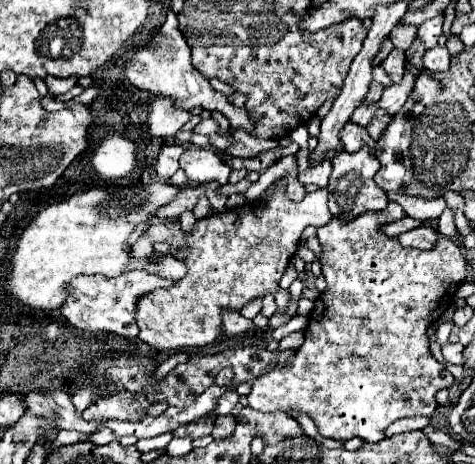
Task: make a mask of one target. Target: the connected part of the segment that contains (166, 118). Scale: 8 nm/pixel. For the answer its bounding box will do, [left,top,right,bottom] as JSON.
[149,97,191,139]

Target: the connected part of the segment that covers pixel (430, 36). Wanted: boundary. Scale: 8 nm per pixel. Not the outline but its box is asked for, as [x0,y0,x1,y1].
[417,15,443,49]

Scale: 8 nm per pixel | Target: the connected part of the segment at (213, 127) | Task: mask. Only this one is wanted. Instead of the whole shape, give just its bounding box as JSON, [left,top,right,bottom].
[193,119,219,137]

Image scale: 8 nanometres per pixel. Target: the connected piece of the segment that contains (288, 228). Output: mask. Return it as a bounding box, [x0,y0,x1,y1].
[137,161,333,351]

